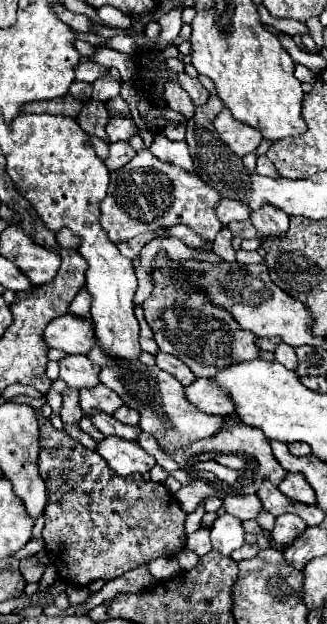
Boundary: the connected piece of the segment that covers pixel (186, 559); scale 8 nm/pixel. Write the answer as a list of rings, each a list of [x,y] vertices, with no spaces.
[[[183,549],[183,551],[179,551],[179,553],[177,553],[177,559],[179,559],[181,569],[183,569],[183,571],[189,571],[189,569],[193,569],[193,567],[197,565],[199,555],[197,555],[197,553],[193,553],[193,551],[189,551],[189,549]]]

